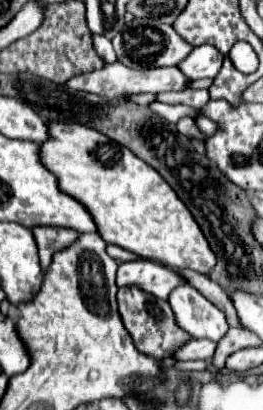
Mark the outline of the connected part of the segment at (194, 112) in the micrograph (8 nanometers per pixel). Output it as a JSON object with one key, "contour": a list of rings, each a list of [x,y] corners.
{"contour":[[[153,102],[153,104],[149,104],[149,108],[155,110],[157,114],[161,114],[163,118],[167,118],[169,122],[177,122],[177,120],[181,120],[185,116],[189,116],[189,118],[201,116],[197,108],[189,108],[189,106],[181,106],[181,104],[169,106],[169,104],[163,104],[163,102]]]}

